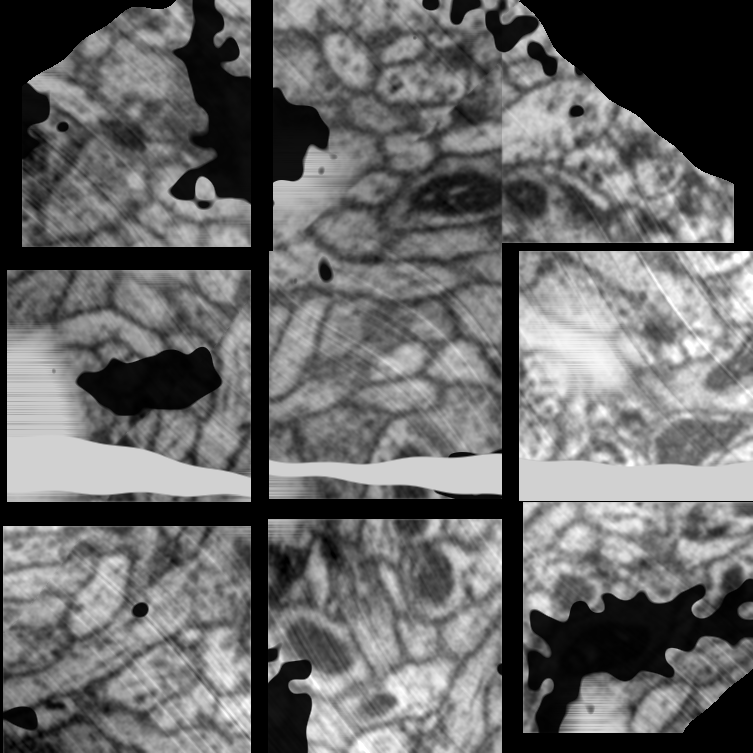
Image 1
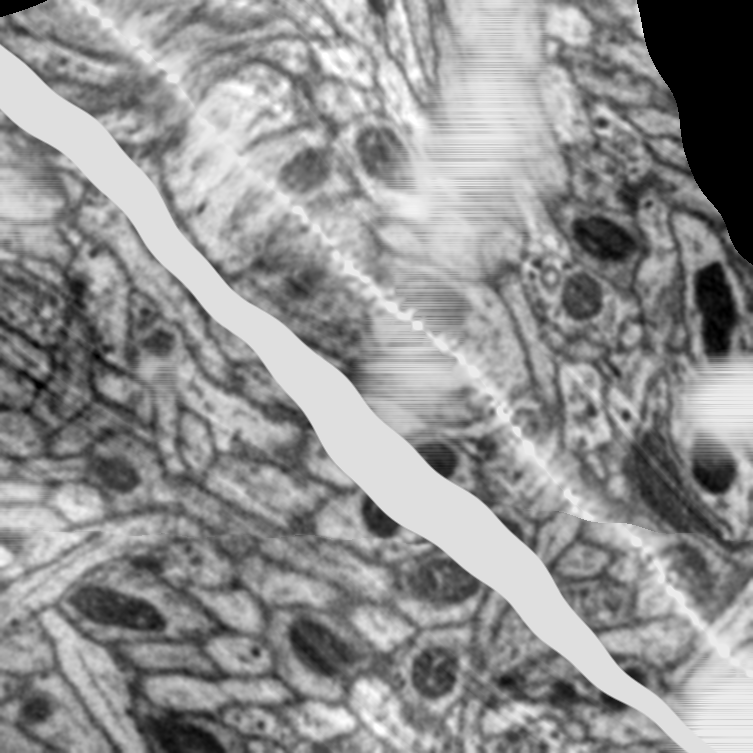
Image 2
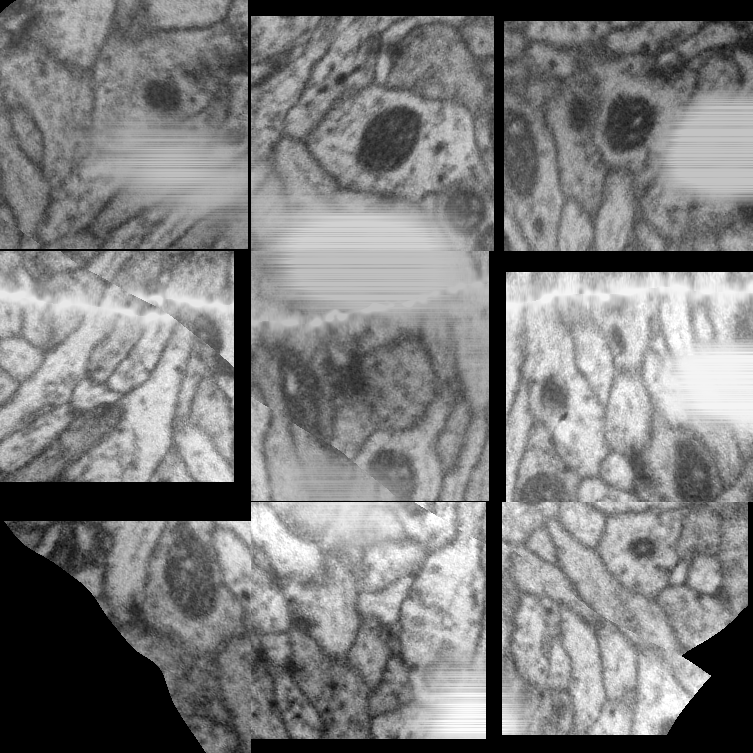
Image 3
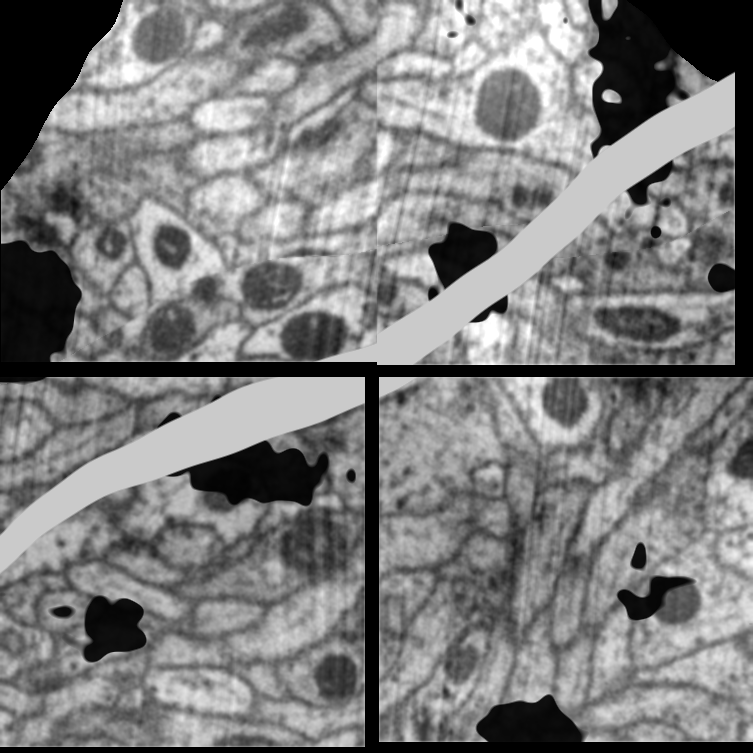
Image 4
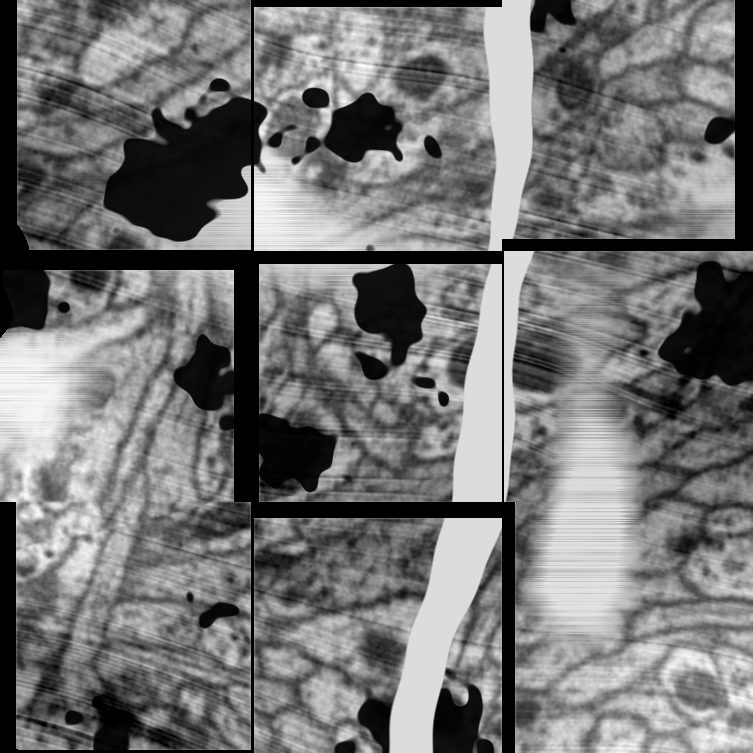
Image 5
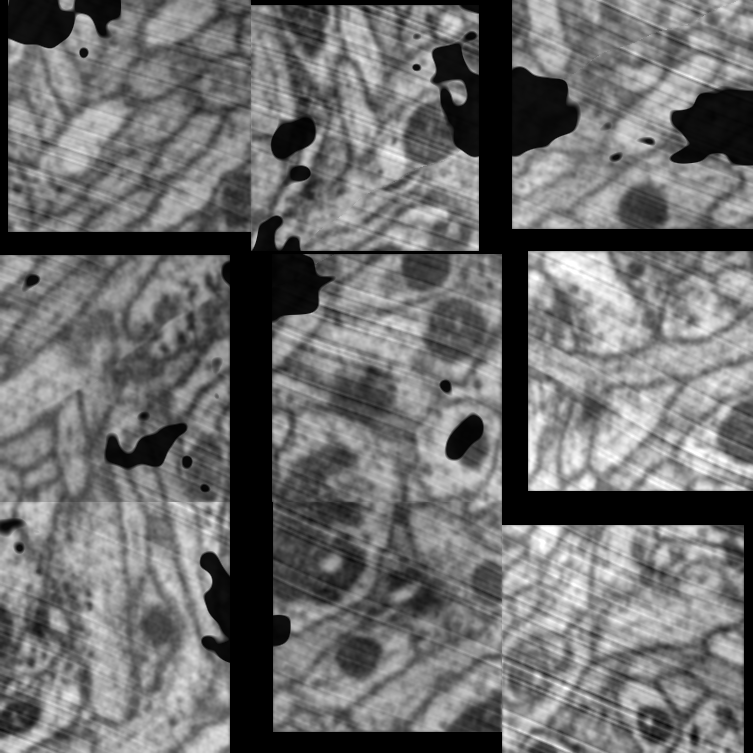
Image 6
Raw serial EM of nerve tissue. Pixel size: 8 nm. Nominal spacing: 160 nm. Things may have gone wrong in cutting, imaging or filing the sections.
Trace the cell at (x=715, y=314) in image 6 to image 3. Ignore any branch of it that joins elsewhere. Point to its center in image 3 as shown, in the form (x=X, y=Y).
(x=586, y=524)

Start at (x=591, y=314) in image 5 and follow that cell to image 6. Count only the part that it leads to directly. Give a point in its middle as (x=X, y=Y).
(x=746, y=337)

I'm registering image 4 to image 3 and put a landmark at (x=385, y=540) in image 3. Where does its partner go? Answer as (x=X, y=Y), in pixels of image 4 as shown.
(x=187, y=539)

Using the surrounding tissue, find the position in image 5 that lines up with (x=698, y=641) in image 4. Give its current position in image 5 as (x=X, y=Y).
(x=94, y=213)

